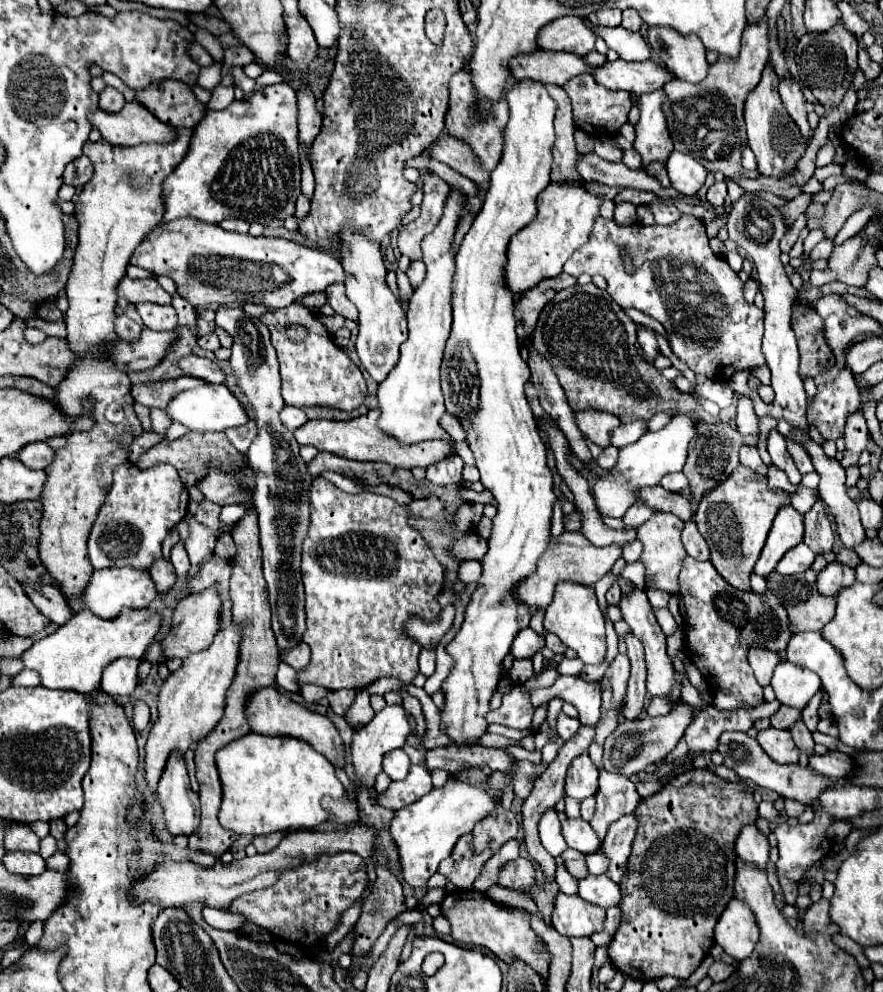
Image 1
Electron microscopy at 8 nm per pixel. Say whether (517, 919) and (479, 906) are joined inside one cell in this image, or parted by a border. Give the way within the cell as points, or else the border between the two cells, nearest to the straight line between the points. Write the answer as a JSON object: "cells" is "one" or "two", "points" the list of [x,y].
{"cells":"one","points":[[496,917]]}

